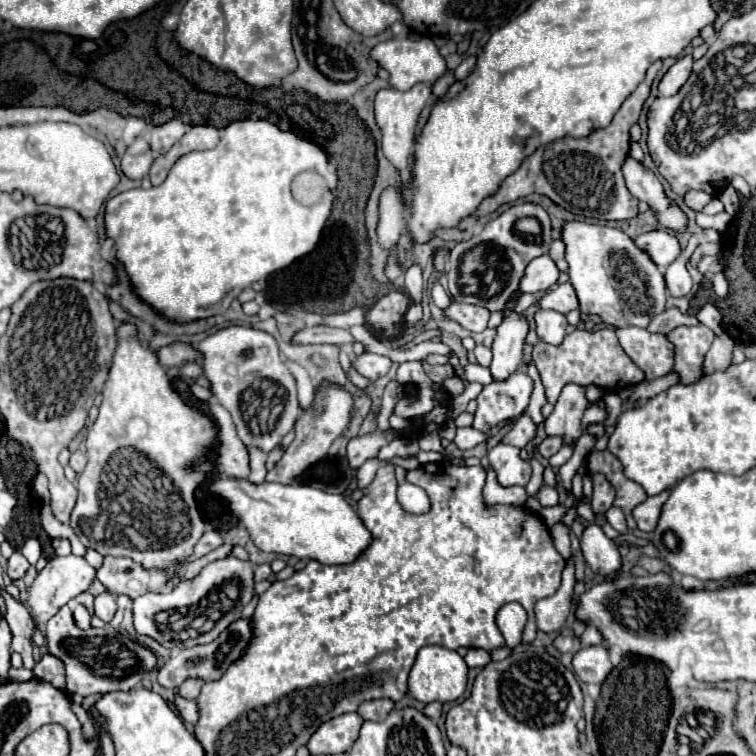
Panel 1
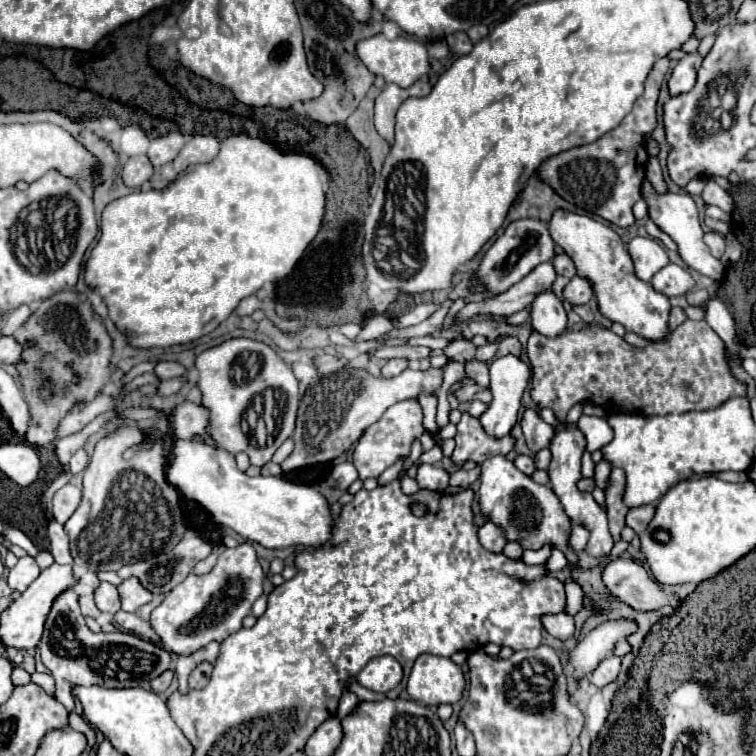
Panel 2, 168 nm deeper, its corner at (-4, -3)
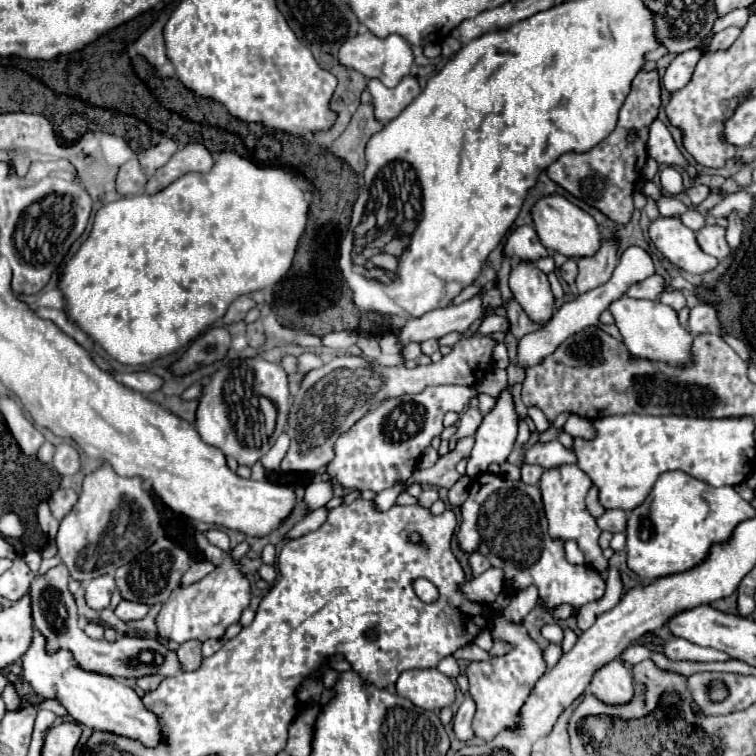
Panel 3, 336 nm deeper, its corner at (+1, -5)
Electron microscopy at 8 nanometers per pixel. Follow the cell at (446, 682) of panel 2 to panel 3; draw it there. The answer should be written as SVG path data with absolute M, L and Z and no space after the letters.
M411 669L397 679L397 693L421 709L439 711L455 701L455 685L439 669Z

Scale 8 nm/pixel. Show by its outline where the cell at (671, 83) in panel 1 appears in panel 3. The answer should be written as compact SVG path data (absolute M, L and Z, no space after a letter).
M691 49L691 51L679 53L679 55L669 63L669 67L667 67L665 75L663 75L663 85L665 85L665 89L671 91L671 93L683 89L683 87L689 83L691 75L693 75L693 69L695 69L695 65L697 65L697 61L699 61L699 57L701 57L699 49Z

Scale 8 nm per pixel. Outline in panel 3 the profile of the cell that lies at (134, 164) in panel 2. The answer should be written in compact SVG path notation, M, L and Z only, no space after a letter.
M131 159L125 165L121 165L119 175L117 175L117 193L119 195L123 195L123 197L137 195L143 191L145 183L147 183L147 177L137 159Z

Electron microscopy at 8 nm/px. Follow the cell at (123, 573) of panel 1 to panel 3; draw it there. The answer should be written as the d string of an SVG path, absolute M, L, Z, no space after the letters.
M121 601L119 607L115 609L115 615L121 619L121 621L137 621L137 619L143 619L147 615L149 607L147 605L141 605L141 603L131 603L131 601Z

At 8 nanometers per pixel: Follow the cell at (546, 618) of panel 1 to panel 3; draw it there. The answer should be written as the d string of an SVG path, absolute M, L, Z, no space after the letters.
M547 645L545 649L543 649L543 659L545 659L545 665L547 665L547 669L553 669L555 667L555 663L561 659L561 655L563 655L563 651L561 651L561 645Z

